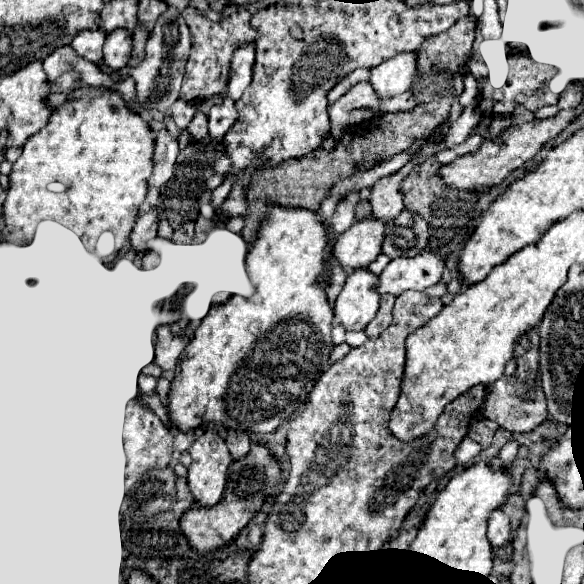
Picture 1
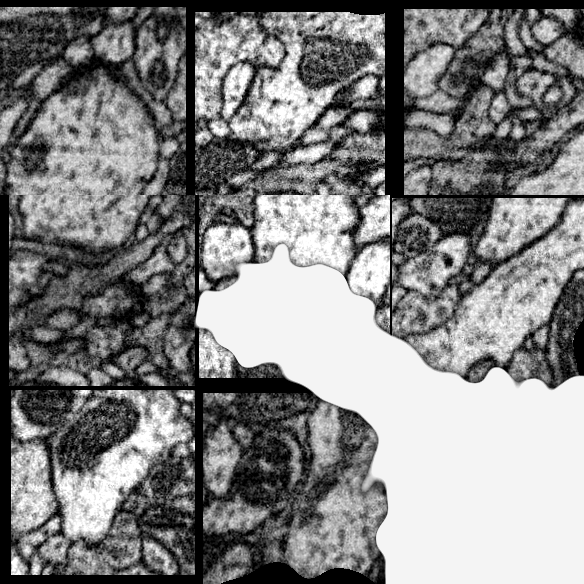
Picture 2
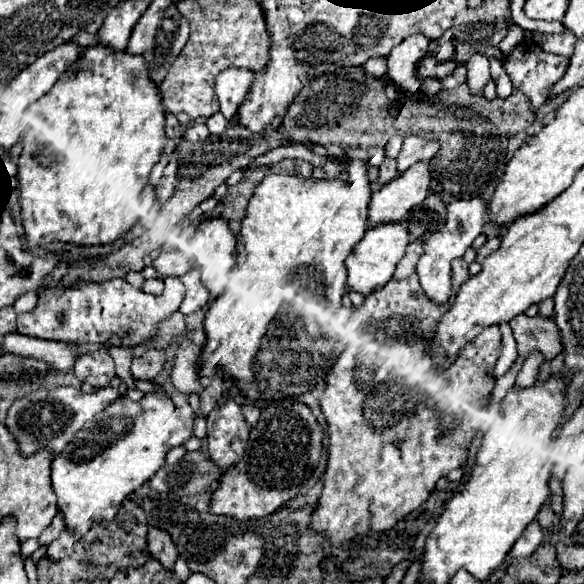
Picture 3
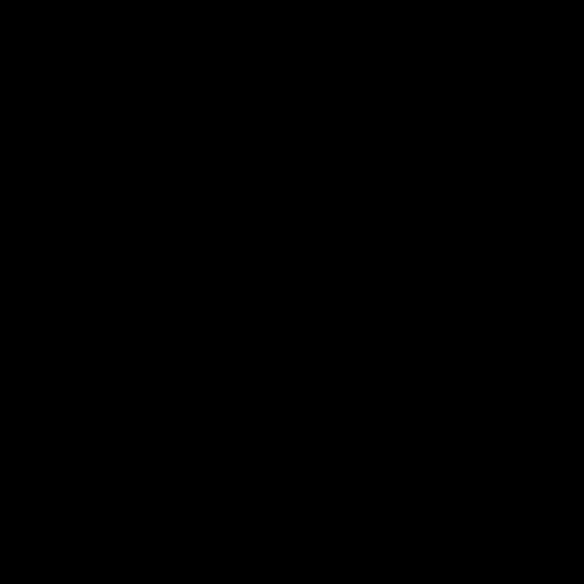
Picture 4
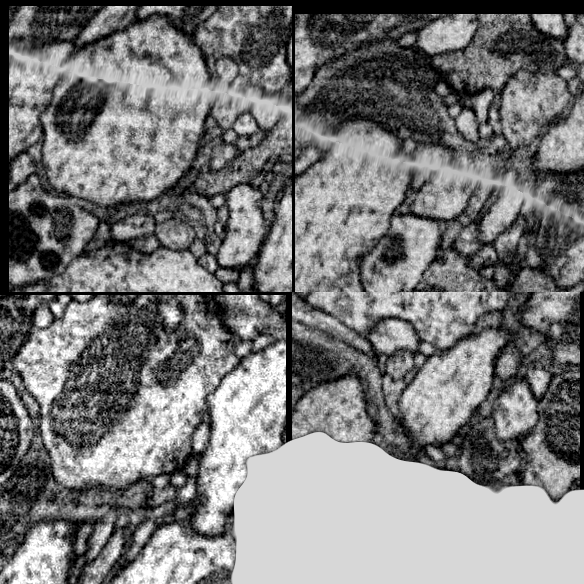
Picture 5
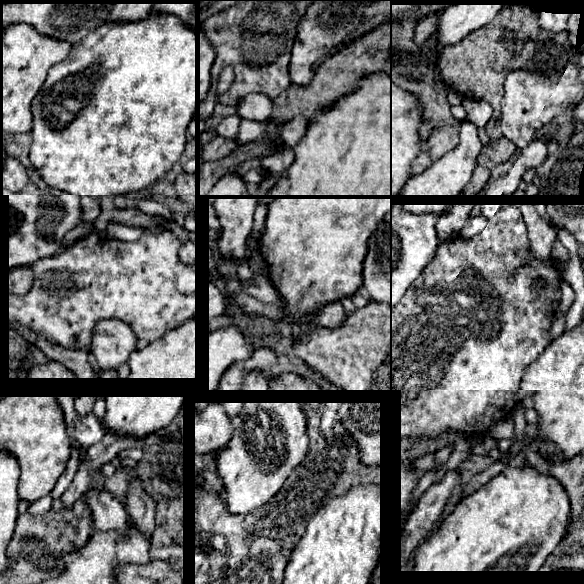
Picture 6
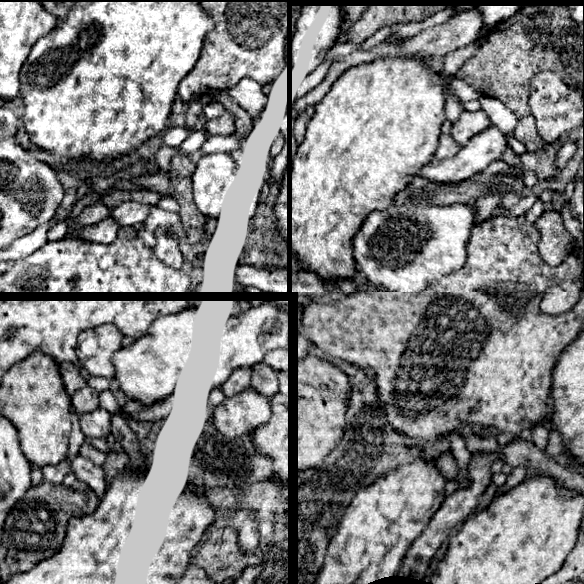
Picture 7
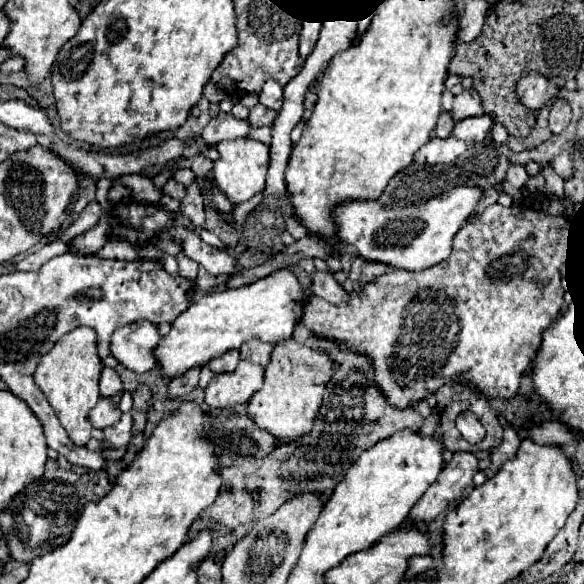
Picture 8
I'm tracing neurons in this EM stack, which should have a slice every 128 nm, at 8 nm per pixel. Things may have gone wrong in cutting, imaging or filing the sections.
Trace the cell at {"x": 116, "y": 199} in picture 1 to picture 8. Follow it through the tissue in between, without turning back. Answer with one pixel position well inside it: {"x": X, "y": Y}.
{"x": 138, "y": 65}

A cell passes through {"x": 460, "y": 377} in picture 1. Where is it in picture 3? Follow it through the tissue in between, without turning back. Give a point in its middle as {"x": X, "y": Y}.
{"x": 536, "y": 251}

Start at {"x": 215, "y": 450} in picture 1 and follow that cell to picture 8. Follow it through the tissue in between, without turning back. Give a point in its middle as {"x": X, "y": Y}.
{"x": 223, "y": 391}

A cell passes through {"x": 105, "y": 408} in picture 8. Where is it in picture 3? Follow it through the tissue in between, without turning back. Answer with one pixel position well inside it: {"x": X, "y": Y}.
{"x": 96, "y": 369}

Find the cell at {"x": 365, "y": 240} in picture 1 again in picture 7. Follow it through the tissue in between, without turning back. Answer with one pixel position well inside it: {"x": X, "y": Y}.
{"x": 488, "y": 146}

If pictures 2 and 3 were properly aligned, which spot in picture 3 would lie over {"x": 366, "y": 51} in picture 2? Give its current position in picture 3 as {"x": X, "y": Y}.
{"x": 358, "y": 44}

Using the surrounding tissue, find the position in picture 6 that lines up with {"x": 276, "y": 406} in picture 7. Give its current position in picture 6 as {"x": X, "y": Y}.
{"x": 248, "y": 414}

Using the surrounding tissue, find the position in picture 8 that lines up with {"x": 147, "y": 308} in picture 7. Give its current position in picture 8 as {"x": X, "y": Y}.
{"x": 167, "y": 306}

